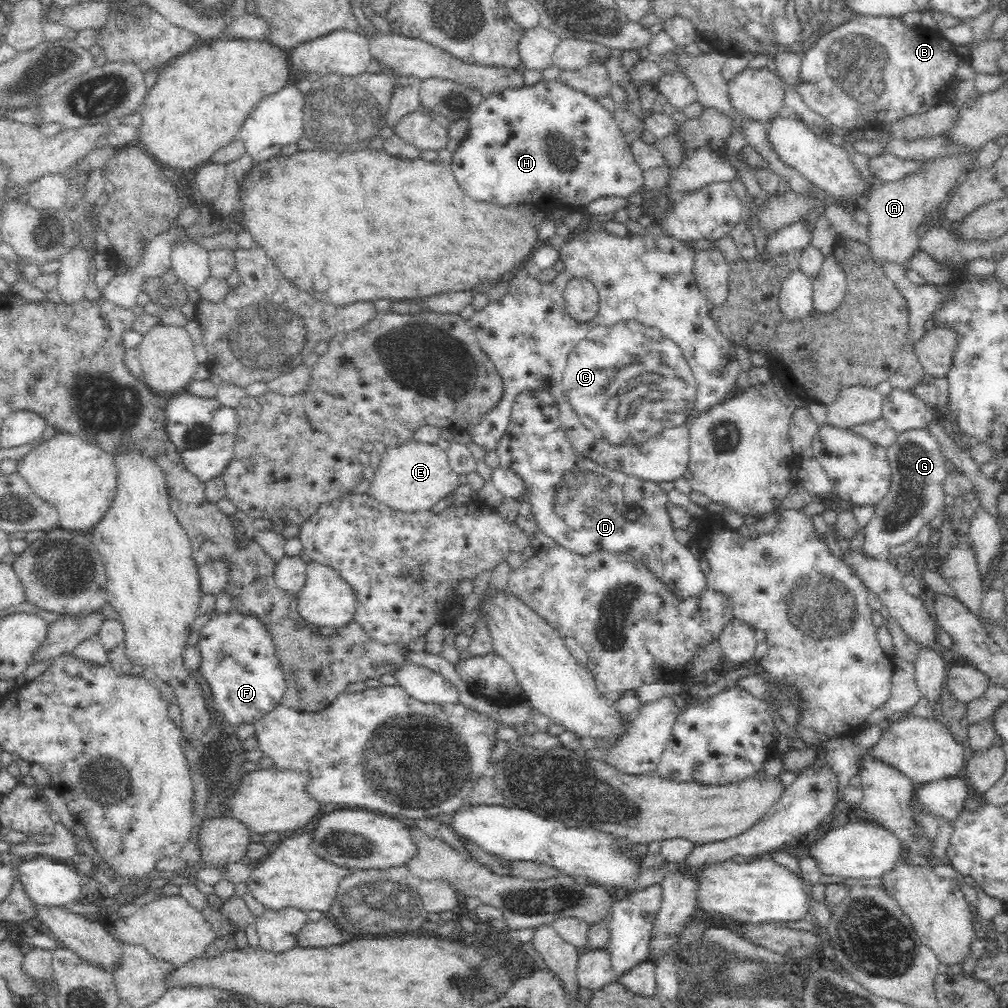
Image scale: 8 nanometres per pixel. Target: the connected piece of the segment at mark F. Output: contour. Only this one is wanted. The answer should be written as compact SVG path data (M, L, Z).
M234 611L227 615L216 613L199 633L200 639L196 647L202 653L202 664L198 670L210 688L212 706L218 719L234 728L241 724L253 725L282 702L286 681L281 663L270 633L254 616L241 616Z

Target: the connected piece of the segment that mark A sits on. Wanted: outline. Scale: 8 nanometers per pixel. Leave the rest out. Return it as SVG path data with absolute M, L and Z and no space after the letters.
M938 158L938 160L926 161L926 170L916 172L912 176L906 176L895 182L886 182L874 190L869 190L868 200L866 200L866 209L870 223L868 224L867 246L872 259L882 266L884 263L894 263L898 266L905 264L913 259L916 252L919 251L920 226L923 219L935 211L936 208L949 196L949 193L955 188L957 179L967 170L967 166L961 163L961 158Z

